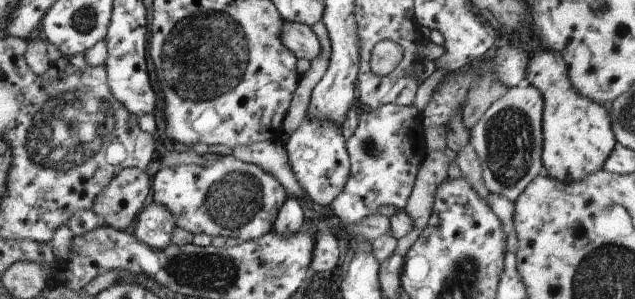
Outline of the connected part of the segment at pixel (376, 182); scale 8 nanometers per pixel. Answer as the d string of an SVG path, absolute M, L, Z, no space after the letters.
M390 104L378 106L373 110L360 110L358 127L354 131L354 135L348 141L345 141L351 165L349 176L342 193L338 194L331 205L334 215L340 217L342 223L358 223L360 219L379 213L378 209L382 205L392 205L398 210L403 210L406 207L423 160L423 151L425 150L424 130L421 111L418 111L414 105Z

